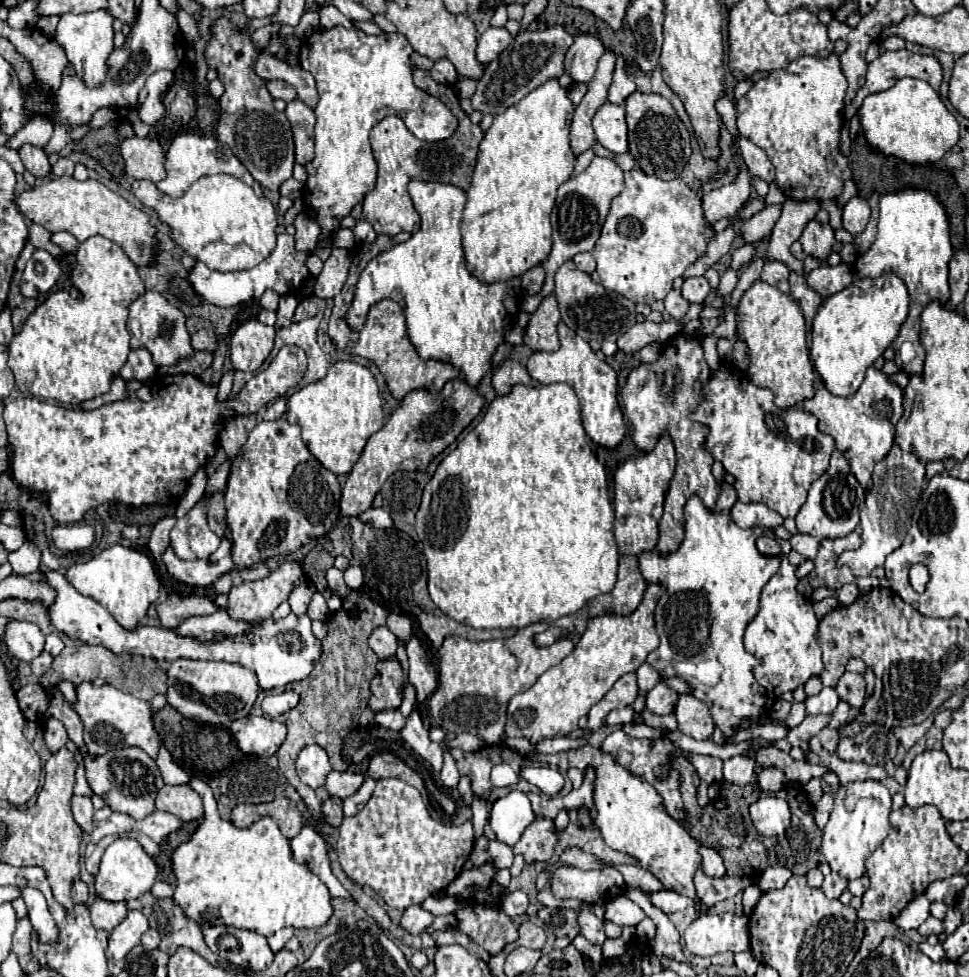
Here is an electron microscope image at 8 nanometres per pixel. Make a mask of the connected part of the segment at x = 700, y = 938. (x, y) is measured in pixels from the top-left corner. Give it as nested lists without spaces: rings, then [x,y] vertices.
[[[701,914],[685,932],[685,948],[695,956],[713,956],[719,952],[745,952],[749,950],[747,916]]]

